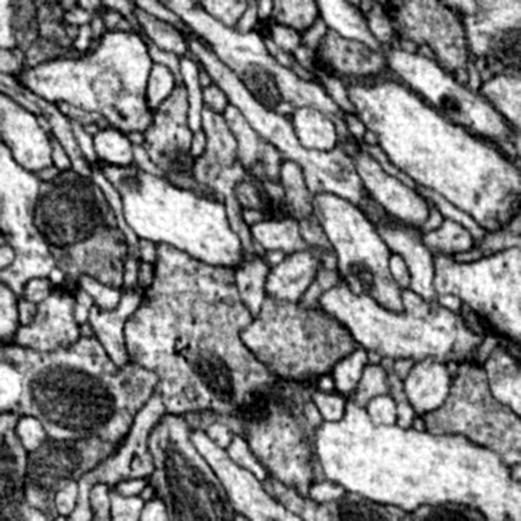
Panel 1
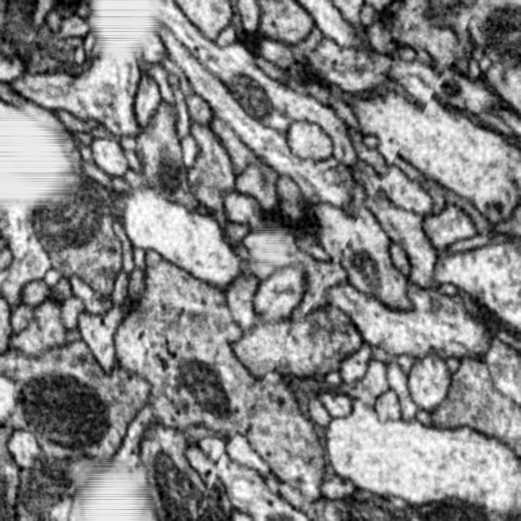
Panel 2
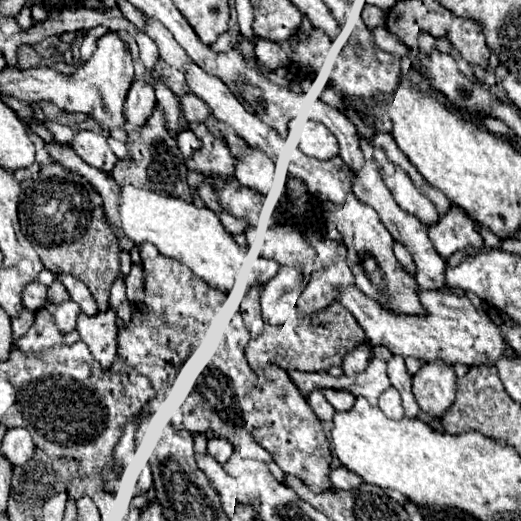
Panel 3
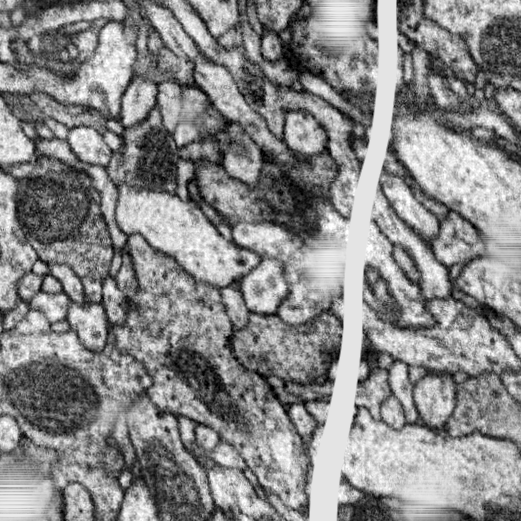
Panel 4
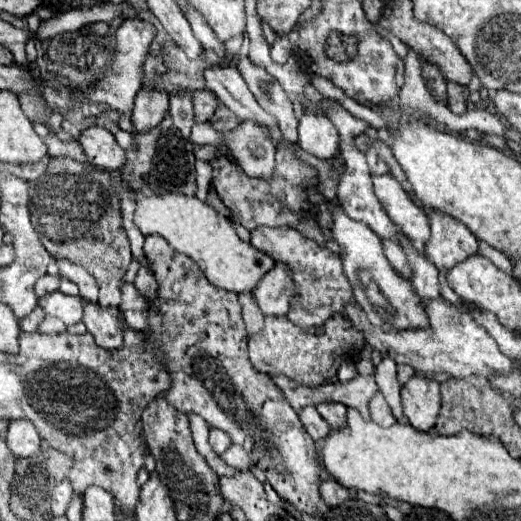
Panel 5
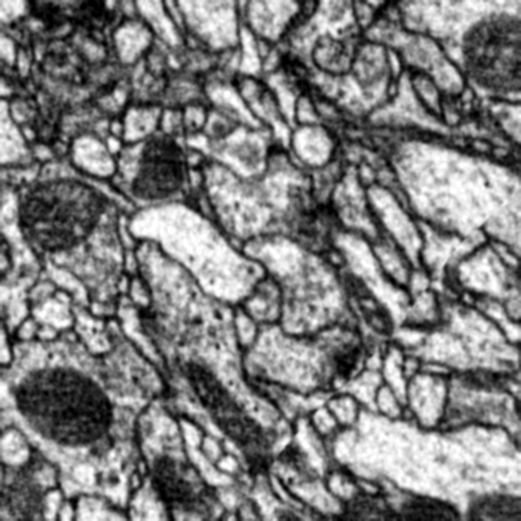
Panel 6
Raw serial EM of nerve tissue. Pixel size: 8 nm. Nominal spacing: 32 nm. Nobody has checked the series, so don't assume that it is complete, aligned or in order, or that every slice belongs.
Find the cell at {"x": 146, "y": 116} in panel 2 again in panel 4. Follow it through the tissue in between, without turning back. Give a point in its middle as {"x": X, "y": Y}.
{"x": 140, "y": 97}

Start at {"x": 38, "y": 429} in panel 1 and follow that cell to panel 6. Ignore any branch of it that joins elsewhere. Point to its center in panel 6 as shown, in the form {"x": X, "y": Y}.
{"x": 15, "y": 451}

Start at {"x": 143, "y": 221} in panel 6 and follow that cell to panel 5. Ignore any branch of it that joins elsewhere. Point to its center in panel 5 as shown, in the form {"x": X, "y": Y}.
{"x": 195, "y": 229}

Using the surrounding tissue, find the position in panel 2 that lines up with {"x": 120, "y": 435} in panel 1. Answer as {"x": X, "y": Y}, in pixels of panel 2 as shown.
{"x": 113, "y": 449}

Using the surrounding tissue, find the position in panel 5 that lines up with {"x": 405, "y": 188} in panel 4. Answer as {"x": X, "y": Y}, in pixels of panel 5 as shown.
{"x": 398, "y": 187}

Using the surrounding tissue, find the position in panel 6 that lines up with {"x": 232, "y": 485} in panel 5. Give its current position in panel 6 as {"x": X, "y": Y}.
{"x": 225, "y": 493}

